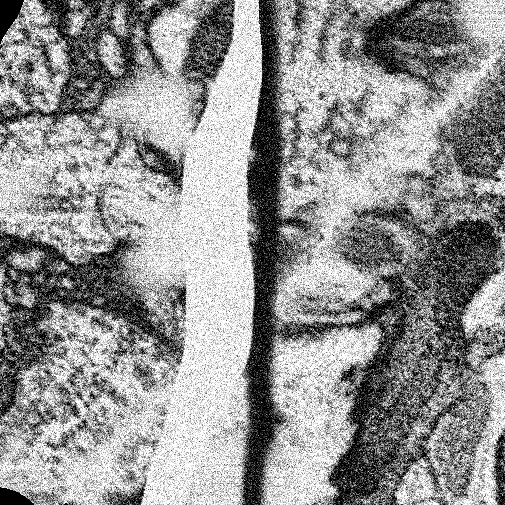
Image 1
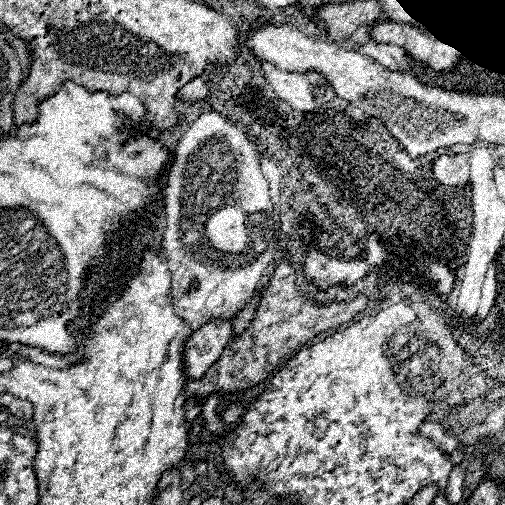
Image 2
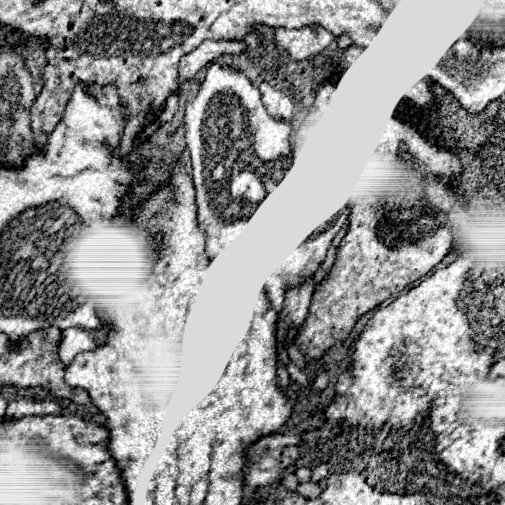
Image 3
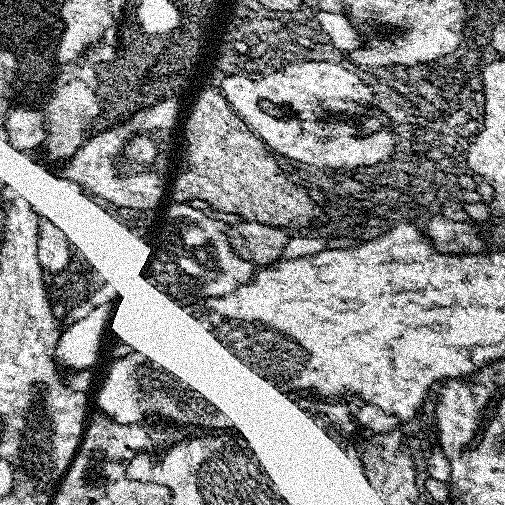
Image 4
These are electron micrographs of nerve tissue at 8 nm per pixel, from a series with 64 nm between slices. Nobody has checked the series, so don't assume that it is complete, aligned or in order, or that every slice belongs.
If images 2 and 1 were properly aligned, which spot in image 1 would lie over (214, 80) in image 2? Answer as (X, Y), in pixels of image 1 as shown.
(467, 236)

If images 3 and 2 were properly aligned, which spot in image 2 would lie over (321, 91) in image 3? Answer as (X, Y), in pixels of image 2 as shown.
(317, 151)

